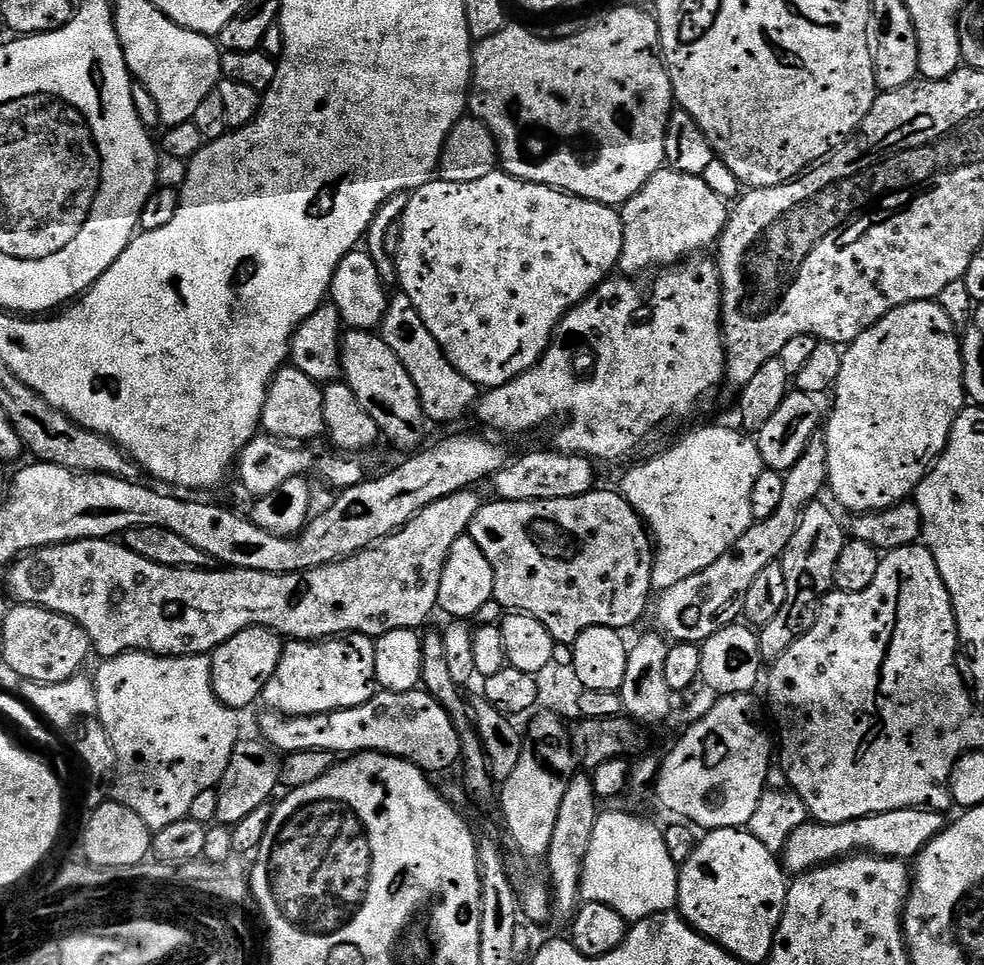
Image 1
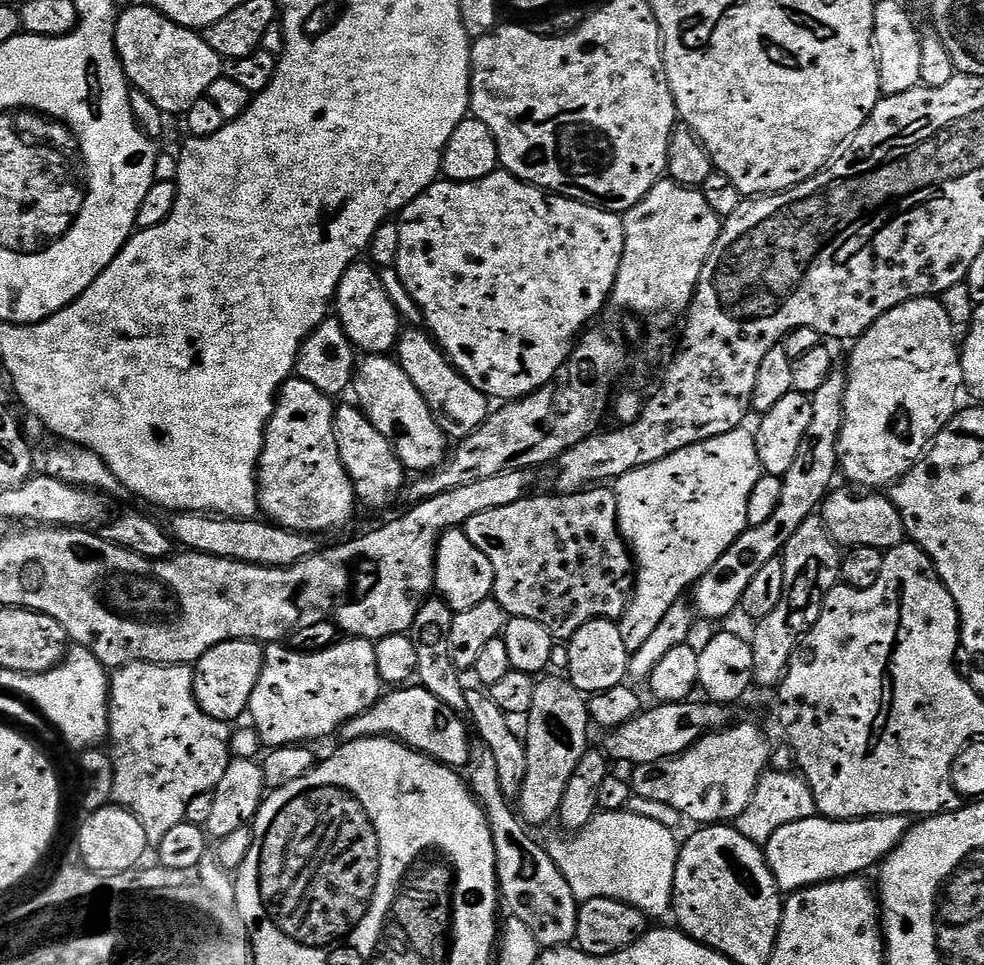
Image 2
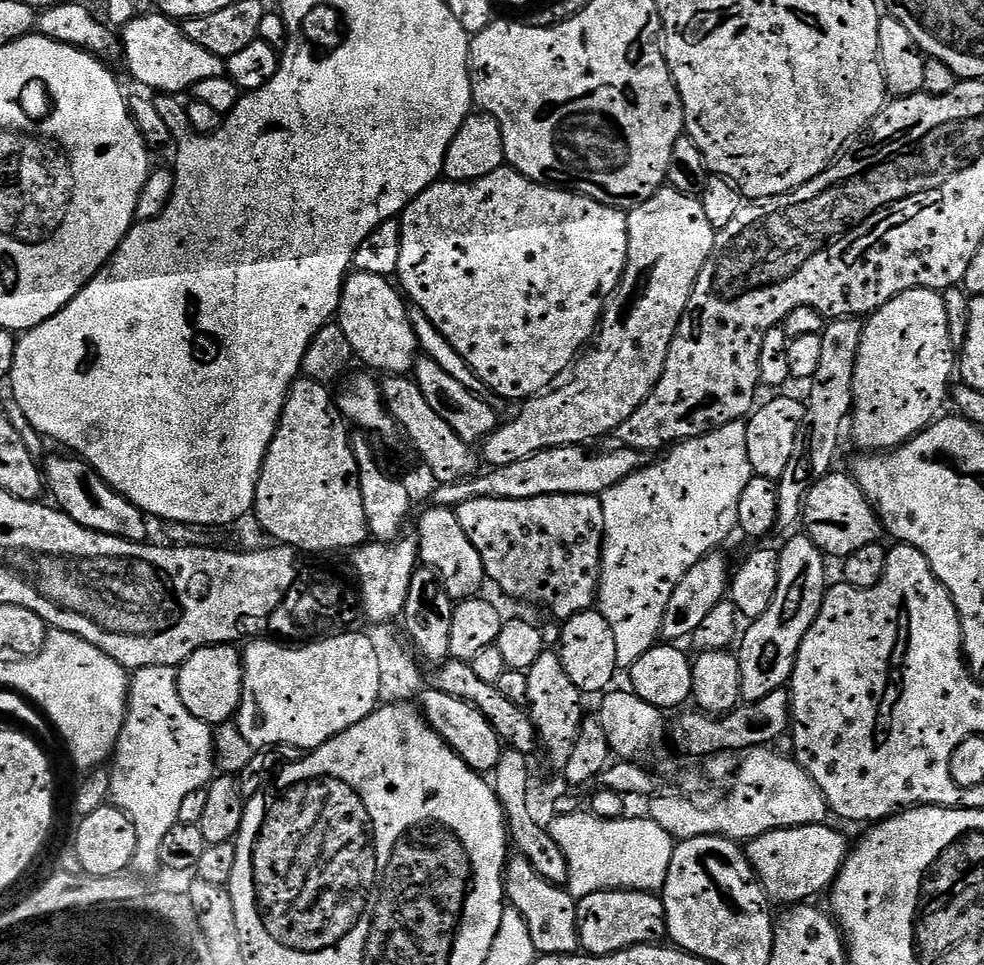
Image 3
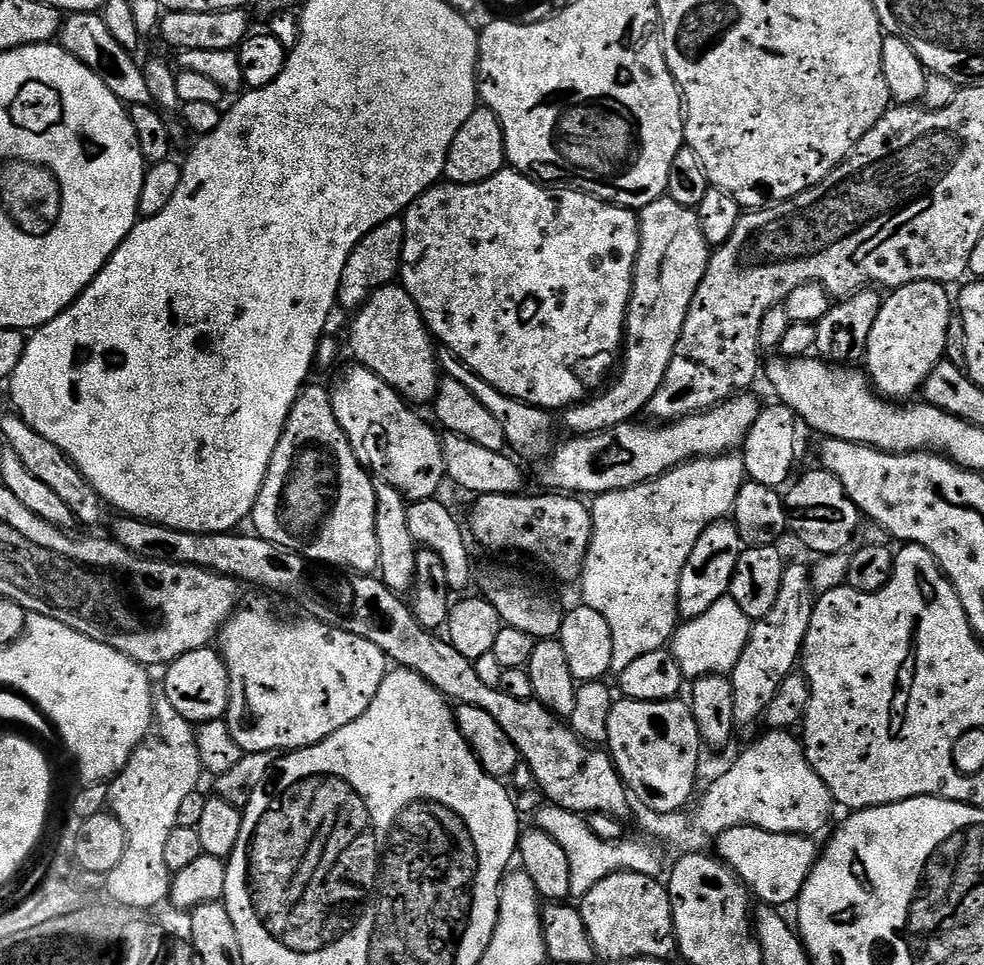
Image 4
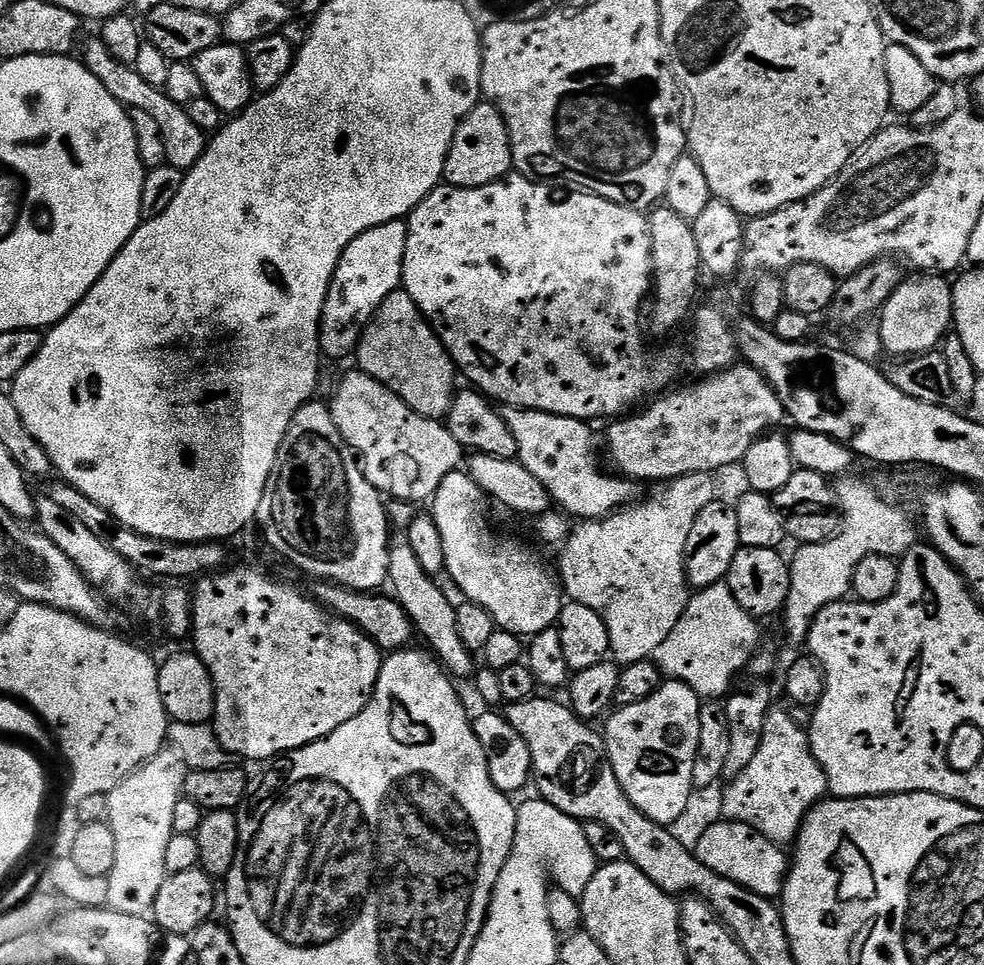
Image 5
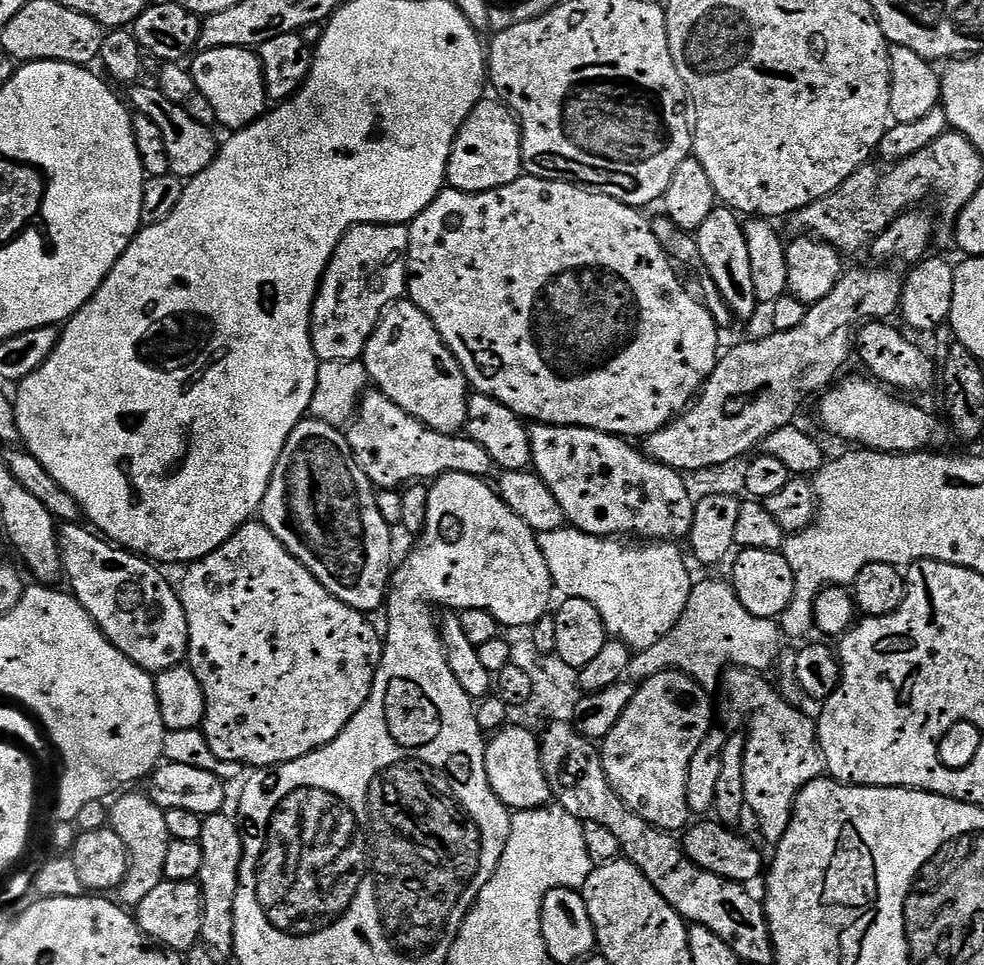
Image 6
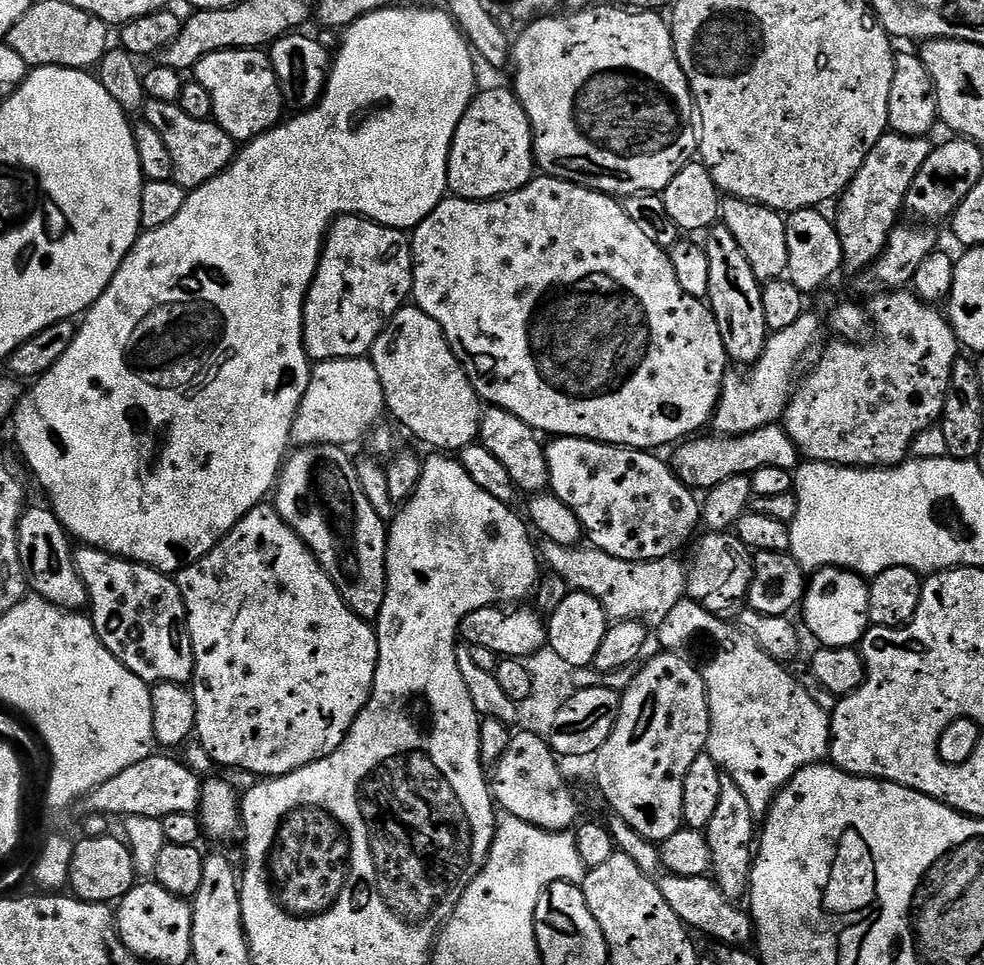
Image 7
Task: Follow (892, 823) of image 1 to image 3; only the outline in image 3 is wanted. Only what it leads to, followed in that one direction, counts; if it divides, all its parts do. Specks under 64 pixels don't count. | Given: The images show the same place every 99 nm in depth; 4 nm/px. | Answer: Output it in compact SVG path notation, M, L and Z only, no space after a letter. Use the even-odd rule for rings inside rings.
M825 822L810 826L798 826L797 828L779 828L747 841L746 851L750 866L756 871L760 885L773 905L795 906L811 901L816 898L812 896L818 895L819 892L827 893L831 889L836 876L842 870L842 866L848 861L850 843L848 844L847 838L842 833L835 832L830 825L831 823Z

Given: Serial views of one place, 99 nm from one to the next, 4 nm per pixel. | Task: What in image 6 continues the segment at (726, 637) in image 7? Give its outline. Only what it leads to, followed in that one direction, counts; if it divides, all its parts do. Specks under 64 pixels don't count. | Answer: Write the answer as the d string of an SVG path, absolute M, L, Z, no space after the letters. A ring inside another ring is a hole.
M732 666L722 677L722 691L728 695L736 712L748 712L748 732L744 745L744 785L747 811L756 815L760 832L775 846L792 817L796 796L811 780L825 775L824 756L816 736L816 720L799 712L788 700L783 700L759 671Z

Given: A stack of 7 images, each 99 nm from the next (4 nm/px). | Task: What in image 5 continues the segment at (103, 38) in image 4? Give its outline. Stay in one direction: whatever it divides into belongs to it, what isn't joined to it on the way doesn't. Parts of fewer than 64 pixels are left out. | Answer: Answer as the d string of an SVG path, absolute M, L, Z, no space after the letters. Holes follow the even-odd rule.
M93 38L84 48L82 63L88 67L90 74L106 86L110 93L119 104L131 110L146 110L158 122L158 127L162 129L162 139L166 141L166 158L168 163L173 164L175 168L187 170L192 168L202 158L205 148L208 147L209 137L198 126L194 126L193 120L190 119L187 107L171 100L168 95L159 88L155 88L149 82L138 74L130 64L118 62L110 50L106 50L104 41L99 38Z

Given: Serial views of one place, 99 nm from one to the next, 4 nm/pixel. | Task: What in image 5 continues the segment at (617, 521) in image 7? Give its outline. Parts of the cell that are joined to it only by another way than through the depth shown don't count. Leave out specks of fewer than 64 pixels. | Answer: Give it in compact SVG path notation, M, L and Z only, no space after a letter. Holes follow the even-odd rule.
M511 406L505 407L502 415L506 426L510 426L514 434L514 440L518 442L516 455L520 464L526 466L526 470L530 470L542 486L546 486L552 495L553 505L569 517L577 516L575 519L580 522L602 520L641 499L641 485L637 481L611 471L604 472L602 452L596 449L596 436L589 421Z

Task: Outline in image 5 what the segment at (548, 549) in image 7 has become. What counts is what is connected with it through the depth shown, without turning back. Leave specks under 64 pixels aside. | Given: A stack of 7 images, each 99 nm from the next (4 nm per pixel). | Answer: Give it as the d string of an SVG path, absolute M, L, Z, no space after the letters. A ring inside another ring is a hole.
M706 472L686 474L685 476L680 476L677 480L669 480L663 486L657 487L660 489L648 501L645 499L643 502L637 502L629 507L621 508L619 512L605 516L602 520L585 520L577 523L569 531L567 540L564 541L559 549L559 552L561 552L558 579L563 591L566 593L567 599L582 606L590 606L590 610L594 610L600 615L608 631L608 647L611 659L615 660L617 664L627 666L629 664L637 664L643 660L653 659L658 646L669 637L670 632L674 630L674 626L678 625L678 620L682 618L683 612L686 611L690 597L690 585L688 576L684 573L684 551L686 550L686 542L690 538L690 530L694 527L694 518L698 518L698 514L702 514L702 510L706 510L706 506L710 506L710 502L714 502L718 498L716 484L712 480L715 479Z

